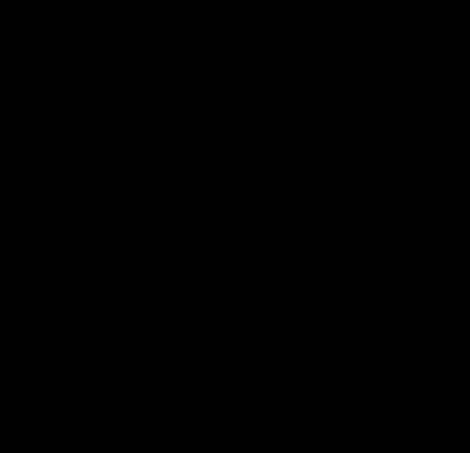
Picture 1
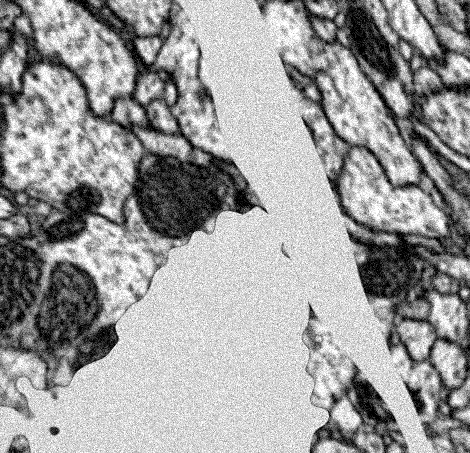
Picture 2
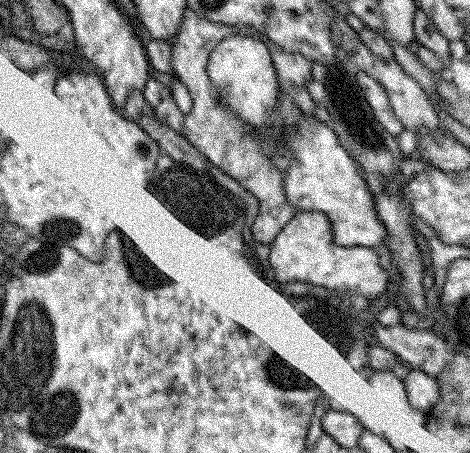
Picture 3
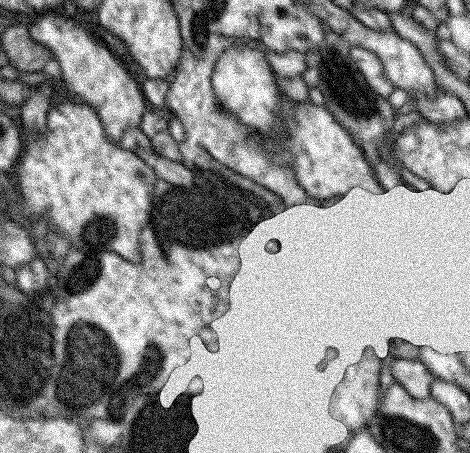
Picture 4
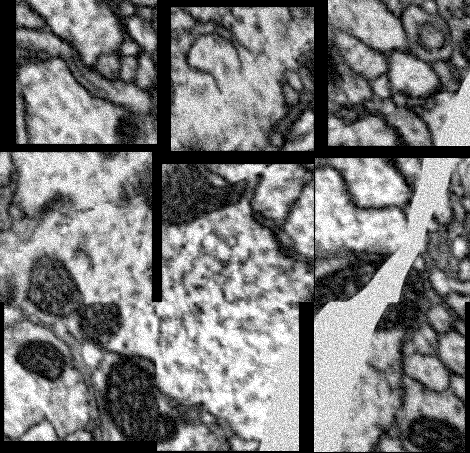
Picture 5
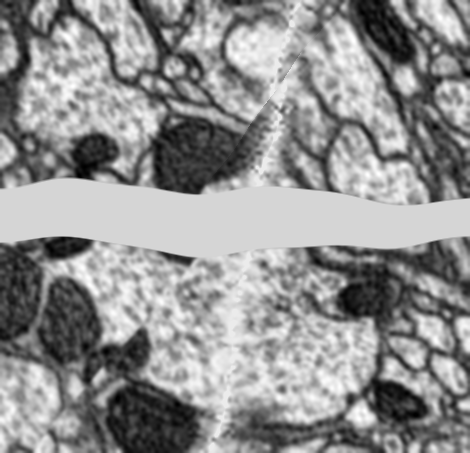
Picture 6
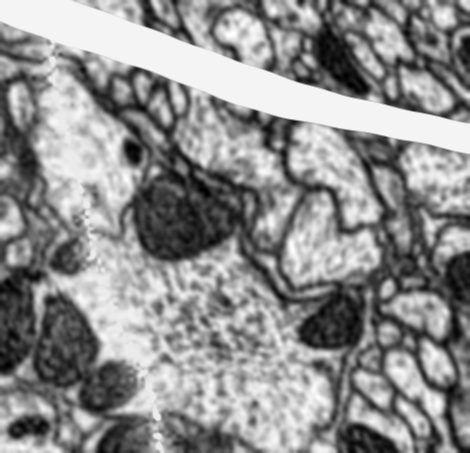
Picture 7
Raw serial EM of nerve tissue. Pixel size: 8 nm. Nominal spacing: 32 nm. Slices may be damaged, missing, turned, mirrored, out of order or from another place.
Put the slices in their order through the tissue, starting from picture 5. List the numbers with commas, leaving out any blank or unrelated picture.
5, 7, 3, 4, 2, 6

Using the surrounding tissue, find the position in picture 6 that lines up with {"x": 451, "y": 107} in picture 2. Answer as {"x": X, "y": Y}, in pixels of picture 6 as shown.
{"x": 463, "y": 88}

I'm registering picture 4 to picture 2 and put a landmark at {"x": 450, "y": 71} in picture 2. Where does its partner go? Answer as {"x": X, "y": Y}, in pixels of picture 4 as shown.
{"x": 439, "y": 113}

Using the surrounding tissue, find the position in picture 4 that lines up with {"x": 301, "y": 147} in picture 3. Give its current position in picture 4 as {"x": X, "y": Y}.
{"x": 303, "y": 137}

